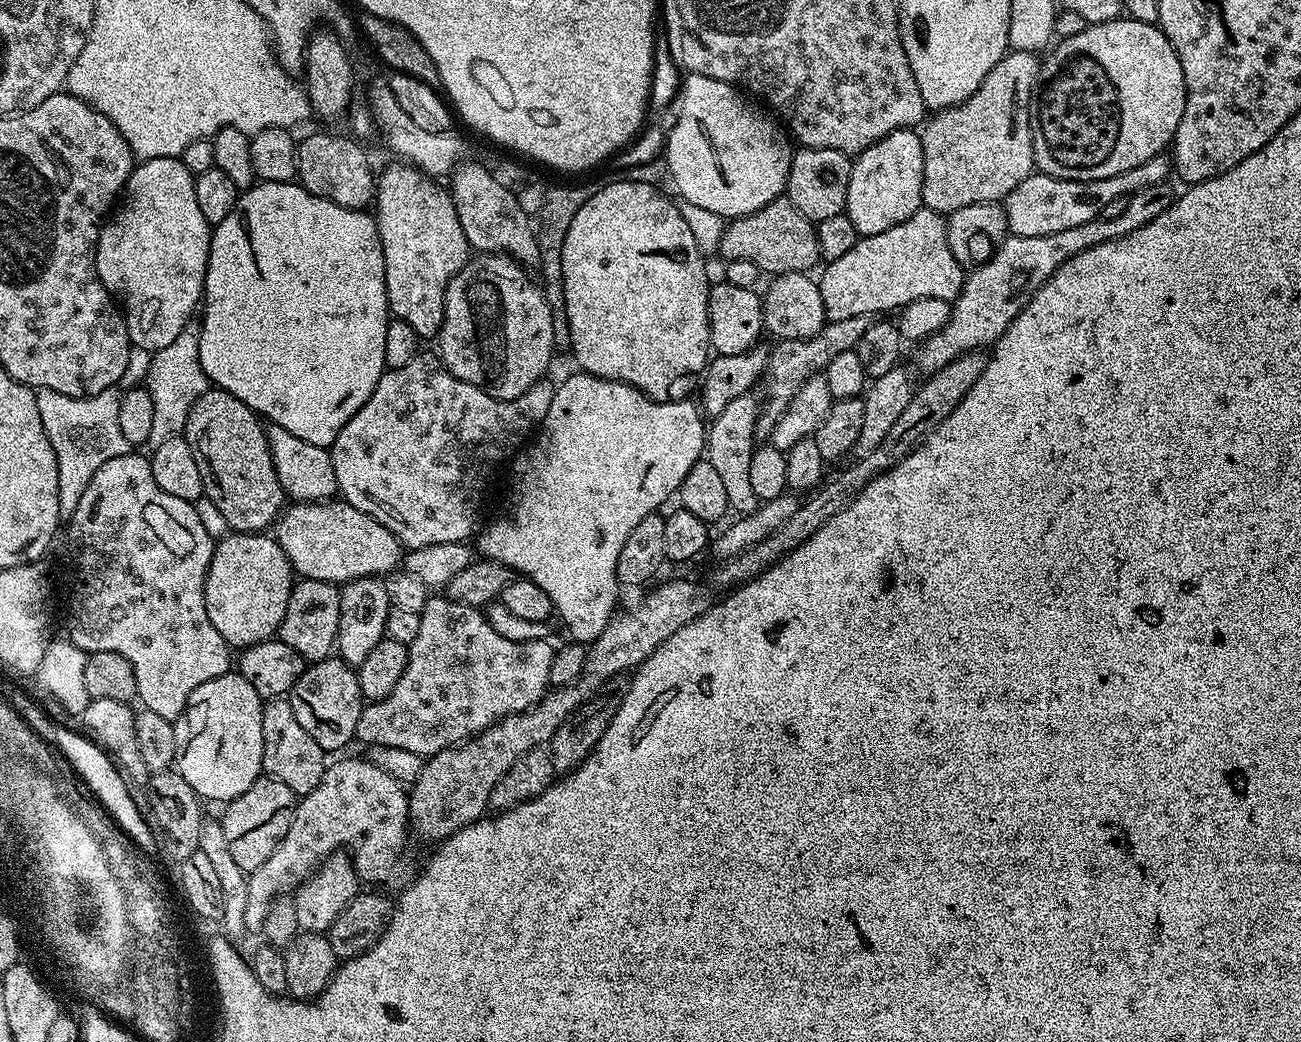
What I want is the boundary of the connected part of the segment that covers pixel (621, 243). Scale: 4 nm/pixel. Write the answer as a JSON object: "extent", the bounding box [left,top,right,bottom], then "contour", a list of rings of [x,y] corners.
{"extent":[562,178,710,402],"contour":[[[621,178],[605,188],[593,191],[586,202],[574,214],[574,222],[570,222],[570,230],[566,230],[566,242],[562,246],[562,282],[564,283],[564,309],[570,326],[571,355],[576,355],[575,367],[592,376],[601,376],[607,380],[617,380],[637,388],[643,396],[658,402],[671,400],[687,400],[697,391],[697,377],[703,373],[710,359],[710,326],[708,325],[708,290],[710,279],[704,269],[705,257],[694,242],[694,234],[690,234],[690,226],[686,226],[686,218],[682,218],[679,203],[660,193],[661,189],[654,184]]]}

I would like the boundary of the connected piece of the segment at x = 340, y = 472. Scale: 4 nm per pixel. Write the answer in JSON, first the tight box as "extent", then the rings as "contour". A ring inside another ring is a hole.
{"extent":[330,354,556,549],"contour":[[[417,354],[401,368],[387,369],[381,376],[378,386],[374,386],[368,401],[352,415],[350,422],[346,422],[346,426],[340,431],[335,442],[332,443],[330,451],[334,462],[334,478],[339,495],[350,506],[362,510],[362,514],[366,514],[377,520],[382,526],[386,526],[386,530],[393,532],[405,549],[442,546],[442,542],[463,544],[471,541],[481,527],[480,511],[484,508],[484,495],[488,492],[488,479],[491,478],[492,471],[503,460],[505,462],[511,461],[521,451],[525,441],[544,423],[546,410],[550,410],[550,402],[554,402],[554,394],[556,393],[556,384],[550,381],[551,379],[548,378],[540,380],[534,386],[530,386],[530,390],[518,394],[518,398],[513,400],[499,400],[490,394],[486,394],[478,386],[474,386],[470,382],[462,382],[462,378],[450,374],[450,370],[446,370],[446,366],[440,361],[439,355],[436,354],[432,354],[432,356]]]}

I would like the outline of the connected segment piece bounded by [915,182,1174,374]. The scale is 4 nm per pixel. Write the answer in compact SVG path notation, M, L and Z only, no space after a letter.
M1171 183L1155 184L1154 186L1146 186L1142 190L1138 190L1133 196L1128 197L1126 206L1114 218L1106 218L1104 215L1096 216L1090 222L1082 222L1082 226L1070 226L1070 230L1058 230L1058 234L1042 234L1038 238L1026 238L1025 236L1007 236L998 246L998 250L990 259L982 266L971 269L964 277L964 288L955 300L951 301L951 312L949 320L946 322L940 332L934 333L930 338L919 341L916 352L916 368L917 373L931 374L942 370L942 366L946 366L950 362L957 360L962 354L967 352L979 352L987 349L996 343L1000 336L1008 327L1010 322L1014 322L1014 318L1018 318L1018 314L1028 303L1032 301L1032 296L1037 290L1058 271L1058 269L1067 262L1072 256L1078 255L1082 250L1086 250L1090 246L1098 246L1102 242L1110 242L1114 238L1122 238L1126 234L1134 234L1134 230L1142 230L1142 226L1146 226L1150 222L1154 222L1154 218L1158 218L1158 214L1162 214L1170 207L1174 199L1174 191L1172 192Z

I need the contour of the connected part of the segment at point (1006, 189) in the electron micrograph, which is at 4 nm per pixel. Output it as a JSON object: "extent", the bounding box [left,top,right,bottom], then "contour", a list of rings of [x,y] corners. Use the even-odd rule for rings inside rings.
{"extent":[922,51,1042,214],"contour":[[[1009,51],[986,74],[982,86],[966,98],[966,102],[943,108],[923,125],[922,142],[922,198],[923,207],[941,214],[962,210],[962,206],[991,204],[1003,201],[1018,186],[1018,182],[1033,175],[1036,155],[1032,141],[1032,102],[1036,81],[1040,78],[1042,60],[1034,52]]]}

